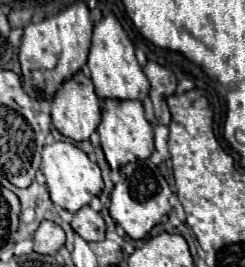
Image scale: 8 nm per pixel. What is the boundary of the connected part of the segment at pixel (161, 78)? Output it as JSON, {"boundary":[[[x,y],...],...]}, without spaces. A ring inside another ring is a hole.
{"boundary":[[[147,63],[143,67],[143,71],[145,71],[145,77],[151,83],[149,97],[153,101],[157,123],[167,127],[171,123],[171,115],[169,115],[169,109],[167,109],[167,99],[175,93],[177,79],[175,79],[173,71],[169,71],[167,67],[161,67],[157,63]]]}

